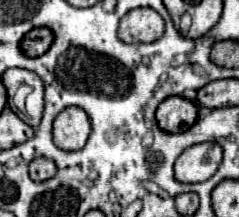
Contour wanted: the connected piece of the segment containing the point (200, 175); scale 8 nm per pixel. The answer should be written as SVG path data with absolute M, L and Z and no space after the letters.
M204 142L184 150L174 164L174 178L178 182L204 182L212 178L222 162L222 150L218 142Z

